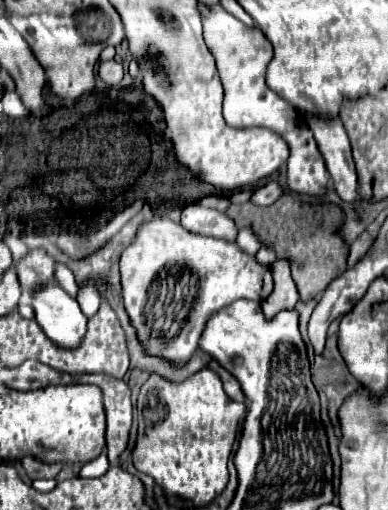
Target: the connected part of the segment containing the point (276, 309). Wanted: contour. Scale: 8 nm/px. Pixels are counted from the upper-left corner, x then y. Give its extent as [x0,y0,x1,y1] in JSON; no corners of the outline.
[262,259,298,317]

